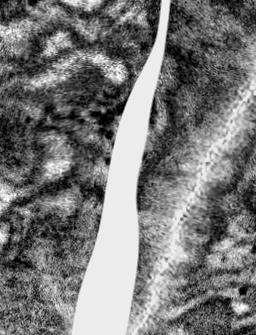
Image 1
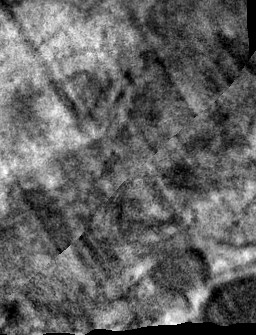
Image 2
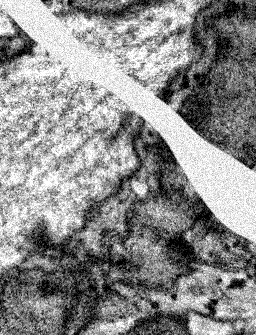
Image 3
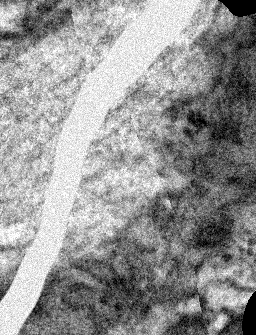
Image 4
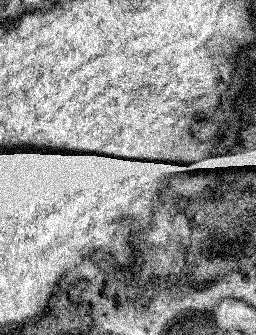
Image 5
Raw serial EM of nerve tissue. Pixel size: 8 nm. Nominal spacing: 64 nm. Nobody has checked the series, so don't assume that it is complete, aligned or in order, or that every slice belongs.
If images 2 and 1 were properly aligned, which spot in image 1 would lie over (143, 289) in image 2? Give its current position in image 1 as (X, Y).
(173, 331)

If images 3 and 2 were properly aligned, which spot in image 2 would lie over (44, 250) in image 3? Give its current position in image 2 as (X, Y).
(31, 209)

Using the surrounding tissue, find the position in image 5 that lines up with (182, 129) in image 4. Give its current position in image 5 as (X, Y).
(185, 128)

